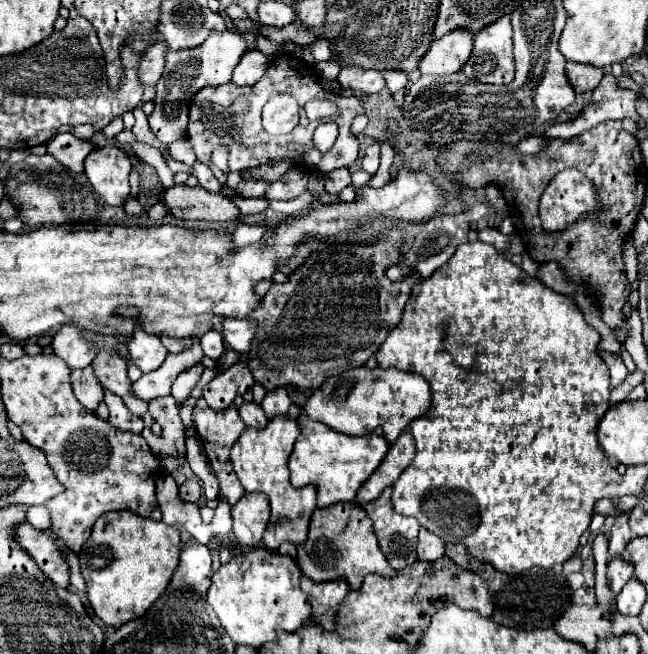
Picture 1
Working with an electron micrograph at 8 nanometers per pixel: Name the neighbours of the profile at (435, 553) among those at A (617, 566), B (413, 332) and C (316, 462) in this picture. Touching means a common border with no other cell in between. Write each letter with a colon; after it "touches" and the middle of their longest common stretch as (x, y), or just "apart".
A: apart
B: touches (434, 533)
C: apart

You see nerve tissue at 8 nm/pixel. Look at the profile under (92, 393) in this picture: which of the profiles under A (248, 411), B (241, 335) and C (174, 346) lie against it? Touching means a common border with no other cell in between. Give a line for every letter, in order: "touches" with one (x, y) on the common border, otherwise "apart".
A: apart
B: apart
C: apart

